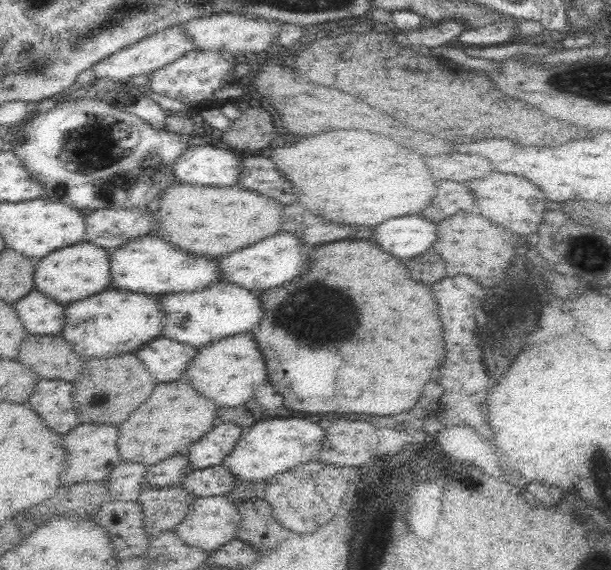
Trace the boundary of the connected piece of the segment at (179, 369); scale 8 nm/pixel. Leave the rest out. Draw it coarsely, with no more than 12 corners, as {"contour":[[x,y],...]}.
{"contour":[[157,338],[137,356],[155,380],[181,378],[195,348]]}

